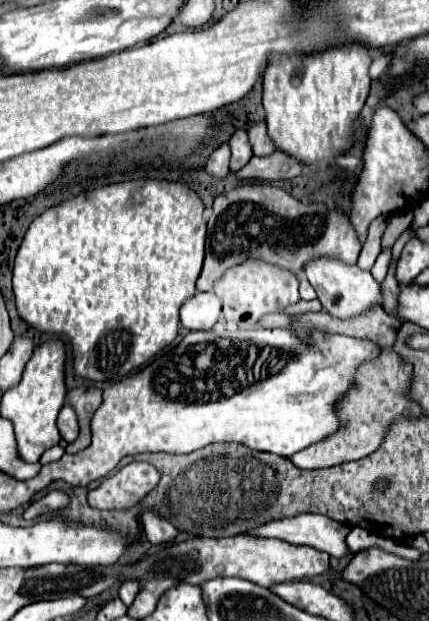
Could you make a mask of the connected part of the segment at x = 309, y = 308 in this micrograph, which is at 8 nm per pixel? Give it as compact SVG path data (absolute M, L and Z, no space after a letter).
M318 299L312 301L300 300L297 304L288 306L281 310L281 313L297 315L306 312L318 312L322 310L321 303Z

